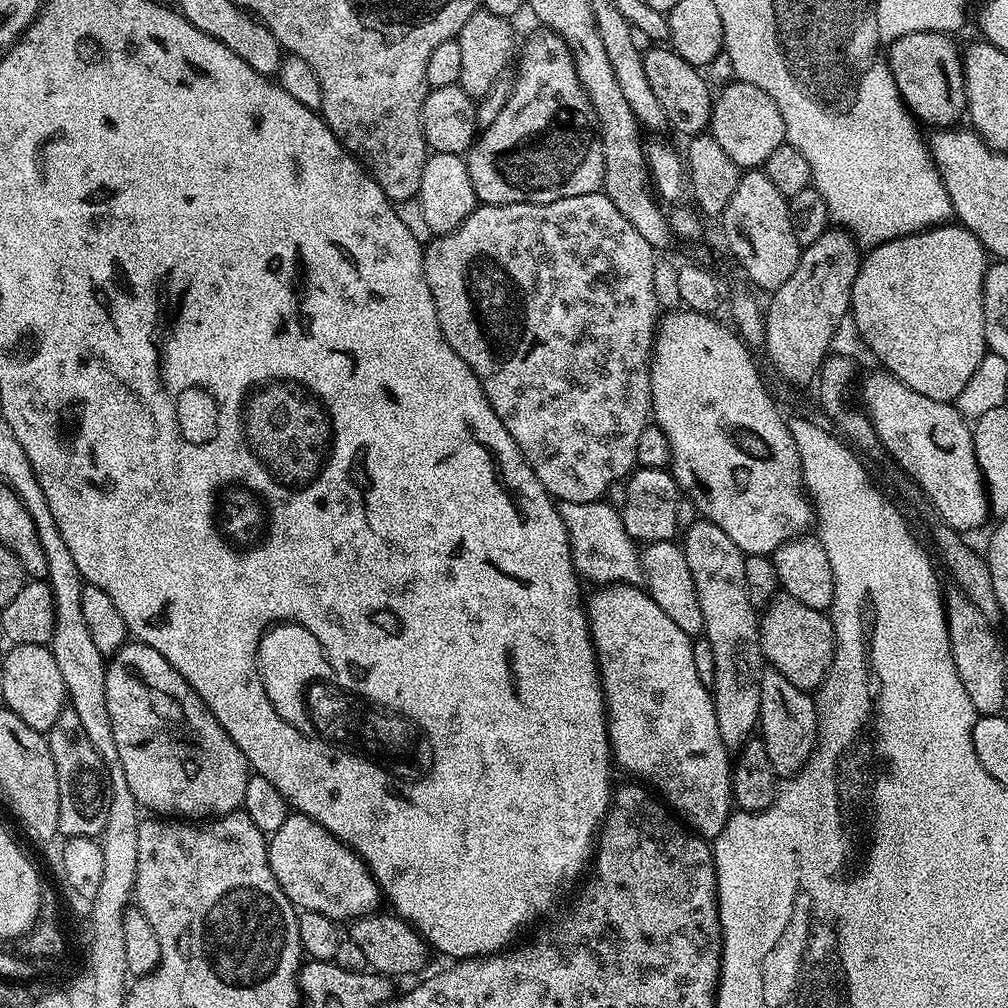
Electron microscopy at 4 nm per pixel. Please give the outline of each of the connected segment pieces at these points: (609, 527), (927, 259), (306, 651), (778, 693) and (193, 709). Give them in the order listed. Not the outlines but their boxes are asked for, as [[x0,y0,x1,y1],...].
[[559,500,642,585],[850,222,989,402],[256,621,334,728],[758,670,819,778],[106,642,250,818]]

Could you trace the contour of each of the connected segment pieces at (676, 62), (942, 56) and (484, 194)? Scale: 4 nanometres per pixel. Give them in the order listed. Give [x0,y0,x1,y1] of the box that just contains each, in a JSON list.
[[643,46,713,138],[886,32,968,130],[466,30,604,204]]

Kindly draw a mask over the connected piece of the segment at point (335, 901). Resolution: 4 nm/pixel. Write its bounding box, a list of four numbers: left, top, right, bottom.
[267,814,382,922]

